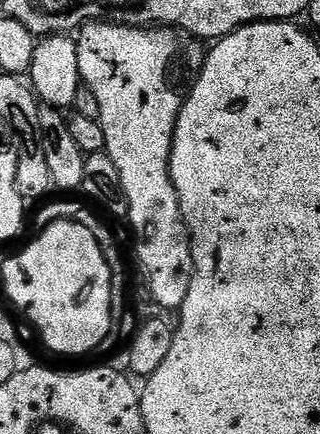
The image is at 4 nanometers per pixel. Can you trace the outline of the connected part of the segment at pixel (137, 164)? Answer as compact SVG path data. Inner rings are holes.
M97 21L81 28L77 32L76 42L82 82L88 89L92 89L92 93L96 93L96 102L100 104L98 122L102 125L106 142L104 154L112 157L112 165L116 165L124 193L128 197L128 222L134 230L134 251L138 254L142 275L150 286L151 297L160 306L177 312L188 297L194 276L194 262L190 252L190 232L182 221L180 201L170 176L170 154L176 121L194 80L202 70L207 52L199 40L173 29L123 27L120 23Z

